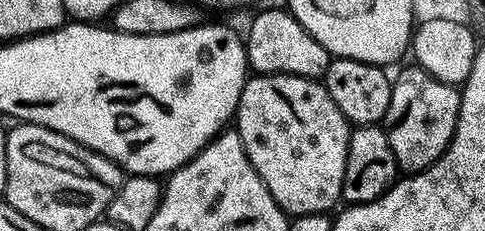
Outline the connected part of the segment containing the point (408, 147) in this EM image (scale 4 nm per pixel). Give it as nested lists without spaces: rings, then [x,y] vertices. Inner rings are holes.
[[[417,64],[412,65],[412,67],[405,69],[398,77],[396,76],[391,107],[383,121],[383,127],[389,134],[391,150],[395,150],[397,167],[405,174],[426,172],[431,165],[439,162],[439,158],[453,143],[453,136],[457,133],[457,123],[461,113],[461,92],[458,87],[441,83]]]

